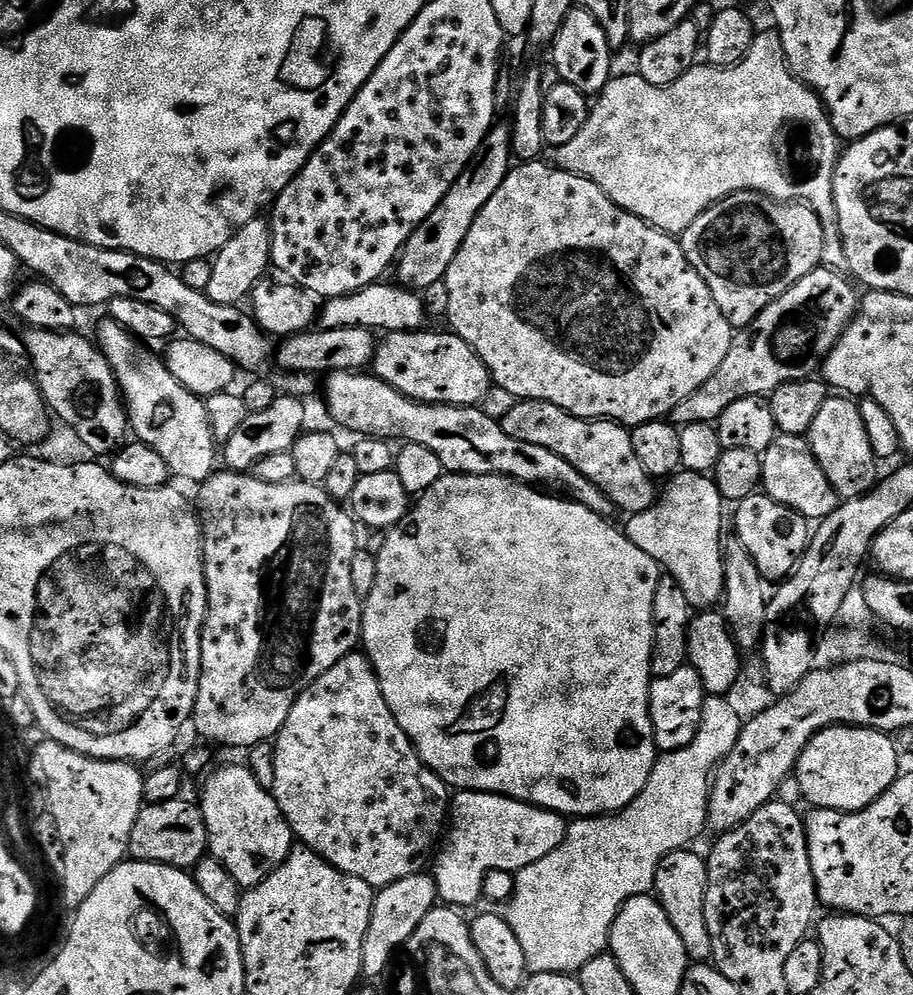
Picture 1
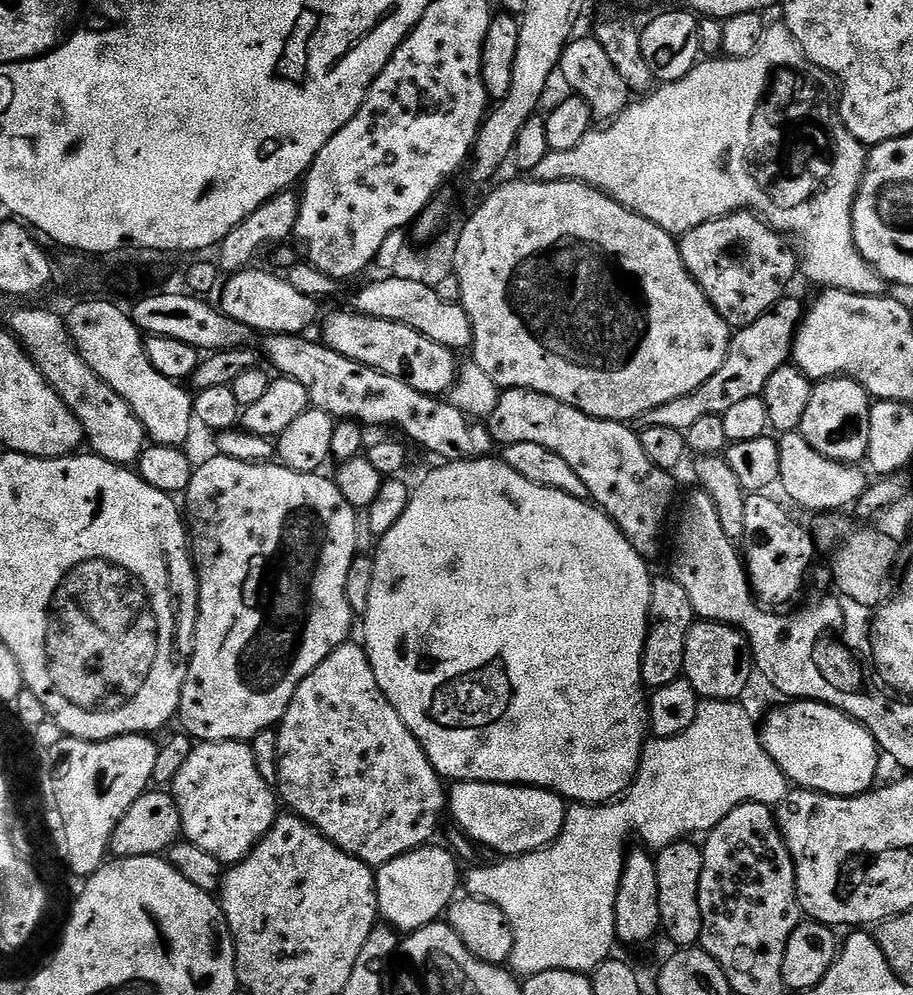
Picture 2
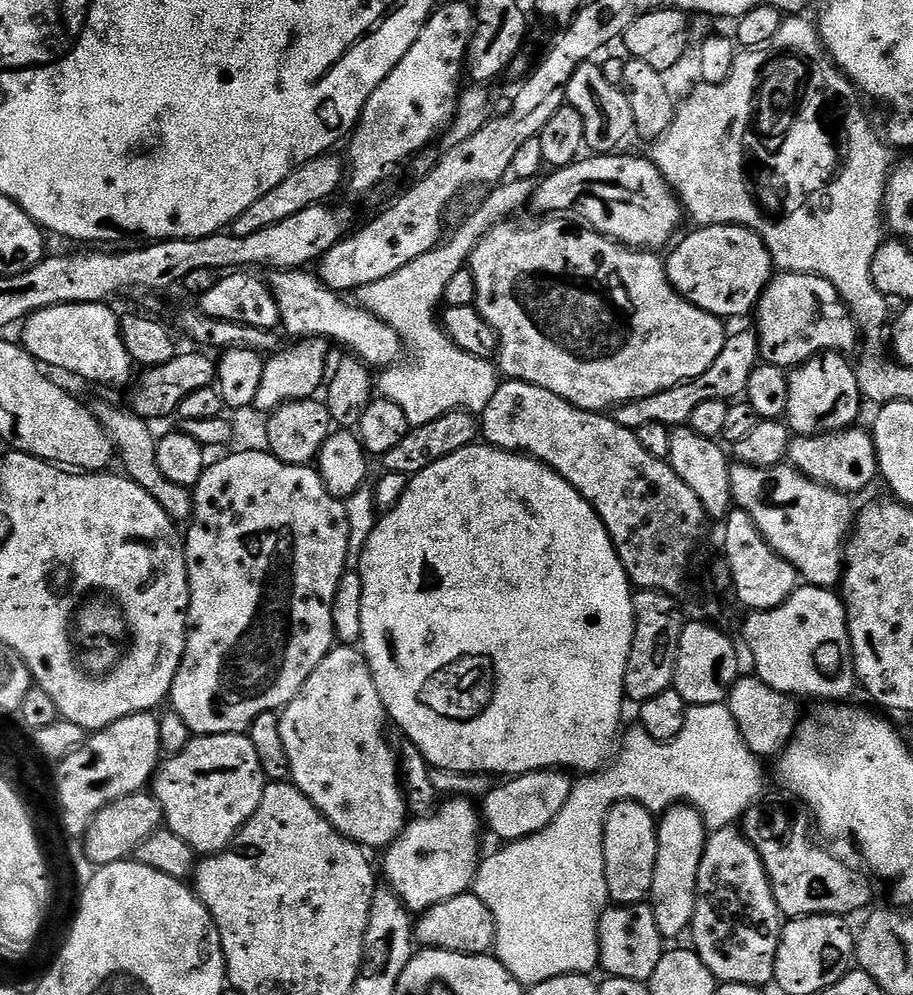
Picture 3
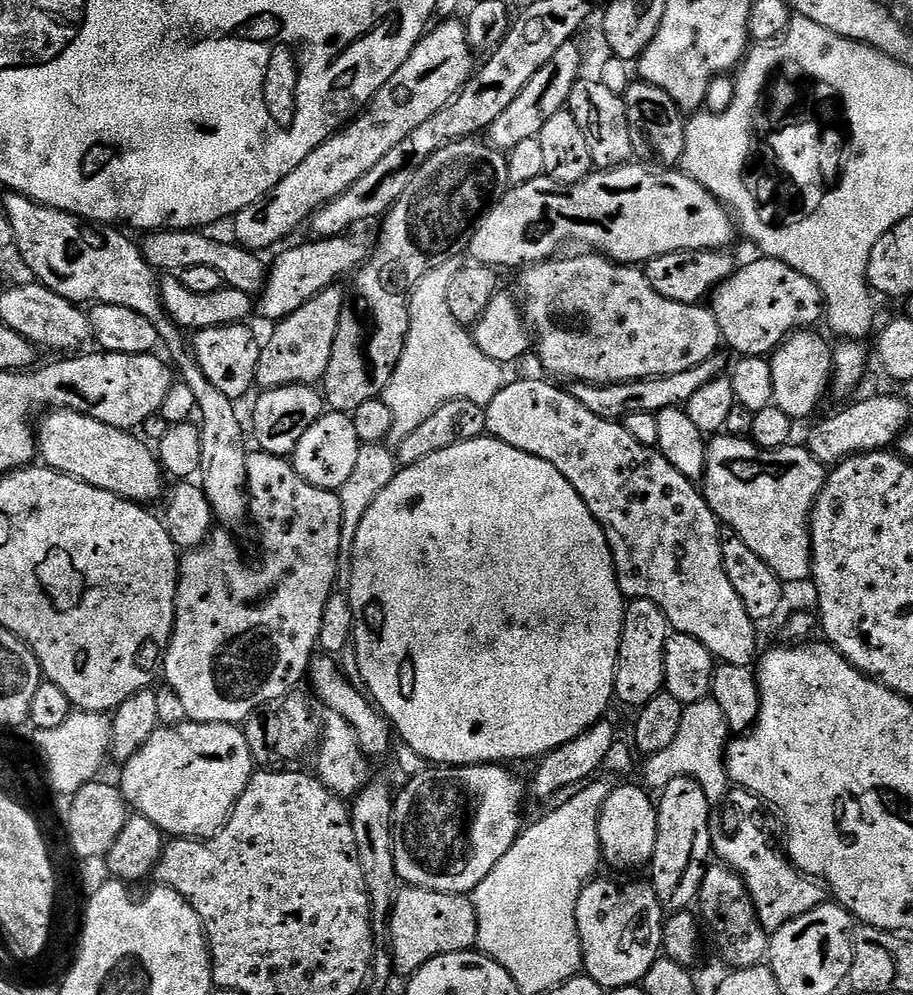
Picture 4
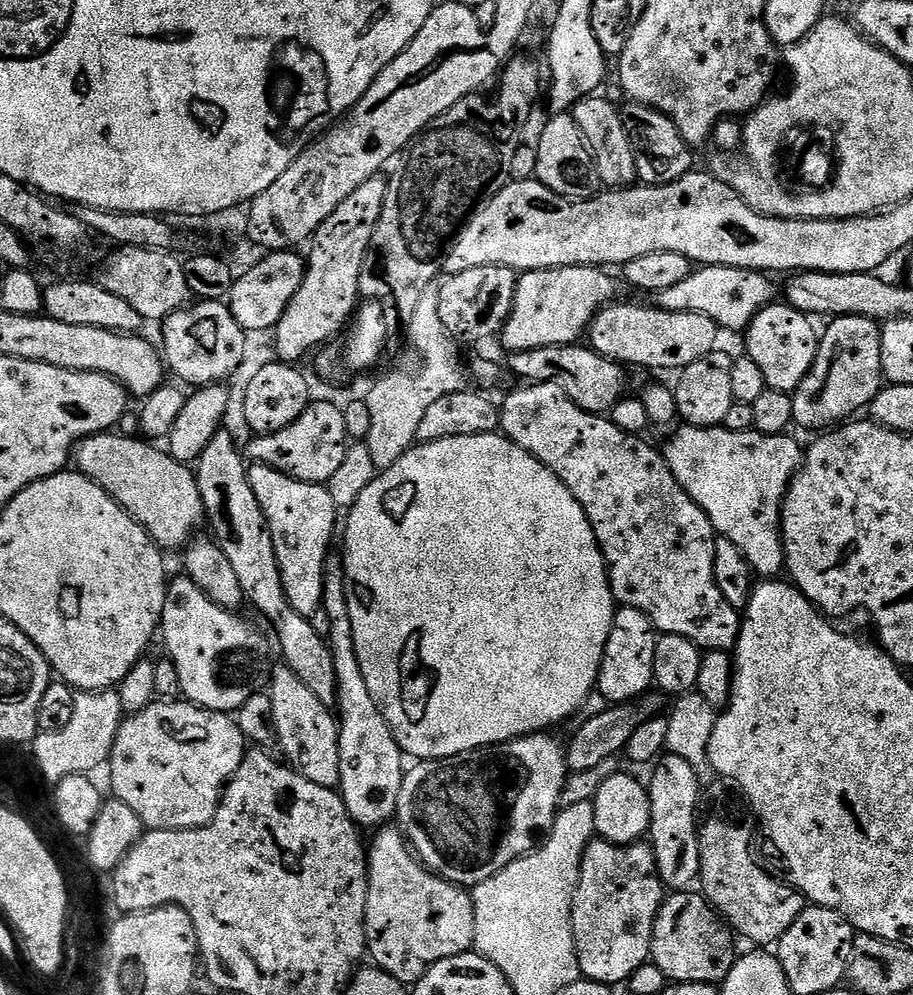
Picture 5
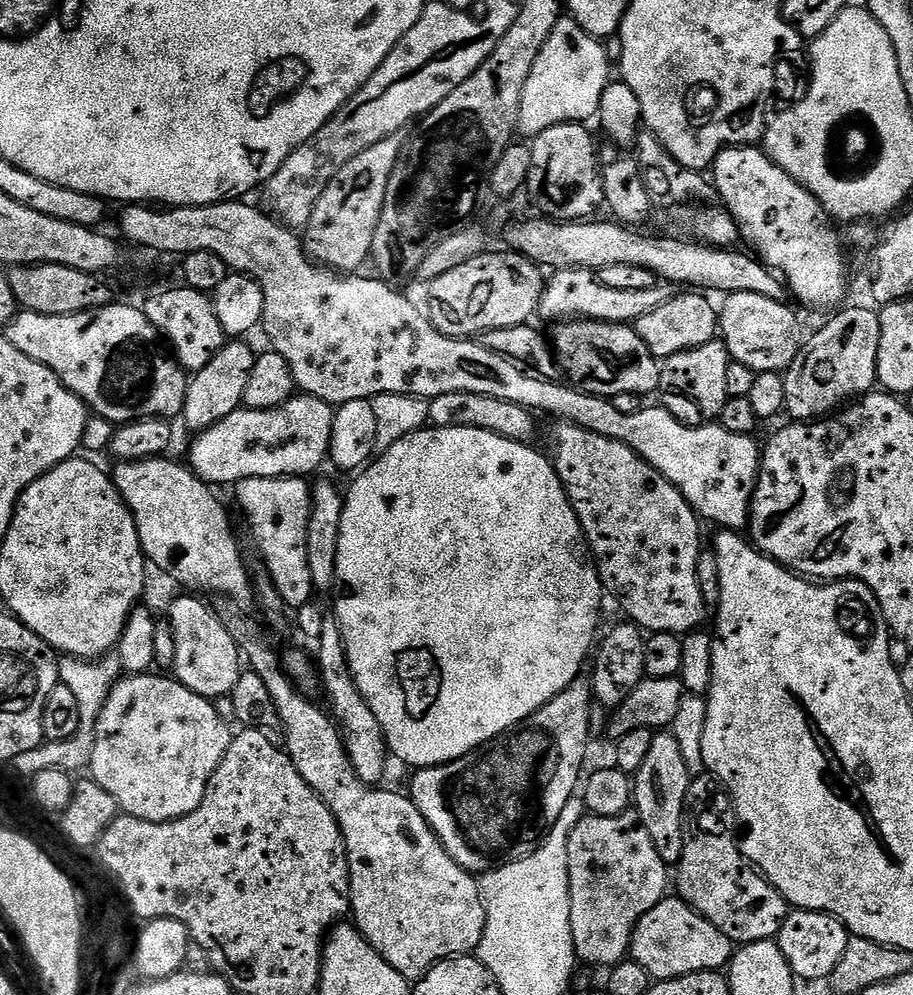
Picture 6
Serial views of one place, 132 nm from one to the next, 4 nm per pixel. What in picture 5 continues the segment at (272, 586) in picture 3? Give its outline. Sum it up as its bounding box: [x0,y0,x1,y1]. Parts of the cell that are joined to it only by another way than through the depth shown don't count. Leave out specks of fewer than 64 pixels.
[160,463,338,713]

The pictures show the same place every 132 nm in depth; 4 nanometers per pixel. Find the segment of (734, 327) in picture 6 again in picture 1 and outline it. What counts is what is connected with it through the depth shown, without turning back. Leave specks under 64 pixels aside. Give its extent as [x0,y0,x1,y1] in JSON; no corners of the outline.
[806,394,878,500]

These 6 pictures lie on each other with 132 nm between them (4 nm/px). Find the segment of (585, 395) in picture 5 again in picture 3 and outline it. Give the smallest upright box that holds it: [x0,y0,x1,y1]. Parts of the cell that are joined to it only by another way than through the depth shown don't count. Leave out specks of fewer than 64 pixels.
[614,331,761,430]

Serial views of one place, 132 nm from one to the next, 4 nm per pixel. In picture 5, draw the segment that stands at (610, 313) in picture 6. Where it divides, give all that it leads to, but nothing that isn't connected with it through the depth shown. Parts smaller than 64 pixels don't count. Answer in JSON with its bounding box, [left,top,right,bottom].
[499,264,773,353]

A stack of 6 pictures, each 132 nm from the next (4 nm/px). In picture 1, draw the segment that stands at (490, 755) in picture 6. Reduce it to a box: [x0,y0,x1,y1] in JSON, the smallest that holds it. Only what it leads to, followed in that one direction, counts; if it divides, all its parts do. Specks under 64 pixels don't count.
[362,874,437,977]

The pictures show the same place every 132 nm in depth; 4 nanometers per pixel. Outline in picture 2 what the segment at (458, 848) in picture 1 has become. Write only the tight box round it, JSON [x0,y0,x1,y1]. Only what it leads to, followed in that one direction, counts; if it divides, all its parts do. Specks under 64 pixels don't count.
[446,780,568,857]

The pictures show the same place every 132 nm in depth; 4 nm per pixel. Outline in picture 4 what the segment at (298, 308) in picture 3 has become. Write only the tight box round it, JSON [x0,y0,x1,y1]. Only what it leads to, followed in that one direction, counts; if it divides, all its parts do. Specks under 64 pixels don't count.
[142,230,268,298]

